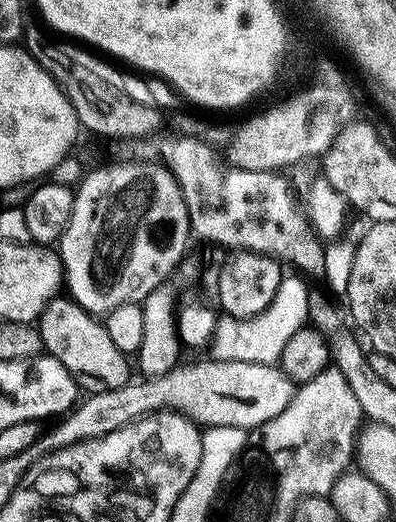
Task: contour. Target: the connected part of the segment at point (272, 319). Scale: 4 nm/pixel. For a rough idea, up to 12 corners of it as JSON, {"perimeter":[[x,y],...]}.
{"perimeter":[[283,276],[272,303],[247,321],[217,318],[209,356],[281,362],[312,299]]}

